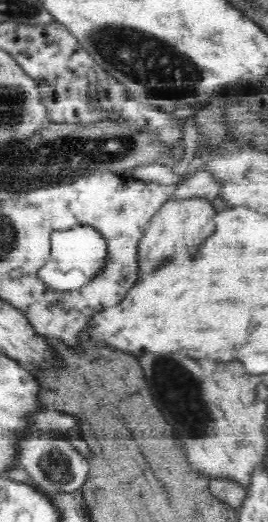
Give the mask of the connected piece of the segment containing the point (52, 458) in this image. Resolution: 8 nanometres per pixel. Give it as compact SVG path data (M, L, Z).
M34 434L24 435L17 444L16 466L23 468L32 479L48 494L79 491L89 476L89 461L68 443L66 439Z

